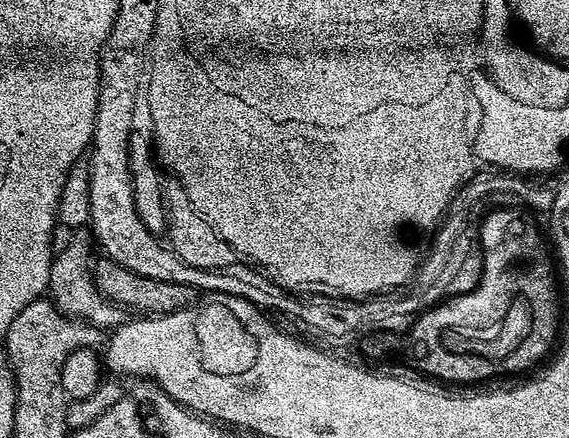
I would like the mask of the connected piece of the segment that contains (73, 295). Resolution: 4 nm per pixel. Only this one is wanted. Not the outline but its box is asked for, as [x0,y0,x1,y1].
[49,229,123,329]

